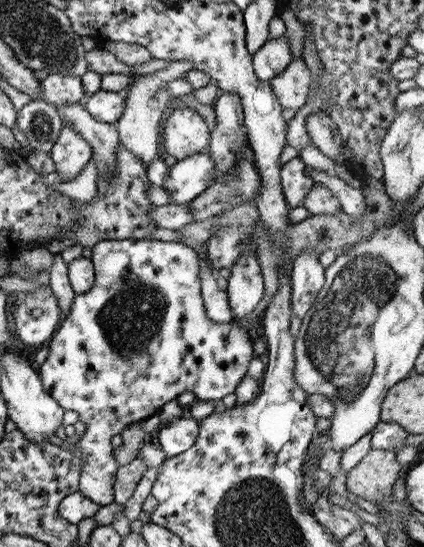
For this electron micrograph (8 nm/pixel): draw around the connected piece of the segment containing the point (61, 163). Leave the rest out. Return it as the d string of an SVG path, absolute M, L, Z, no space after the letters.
M61 120L61 122L62 128L59 137L48 154L53 161L54 171L65 176L63 182L69 182L91 160L92 150L77 132L64 124L65 120Z

